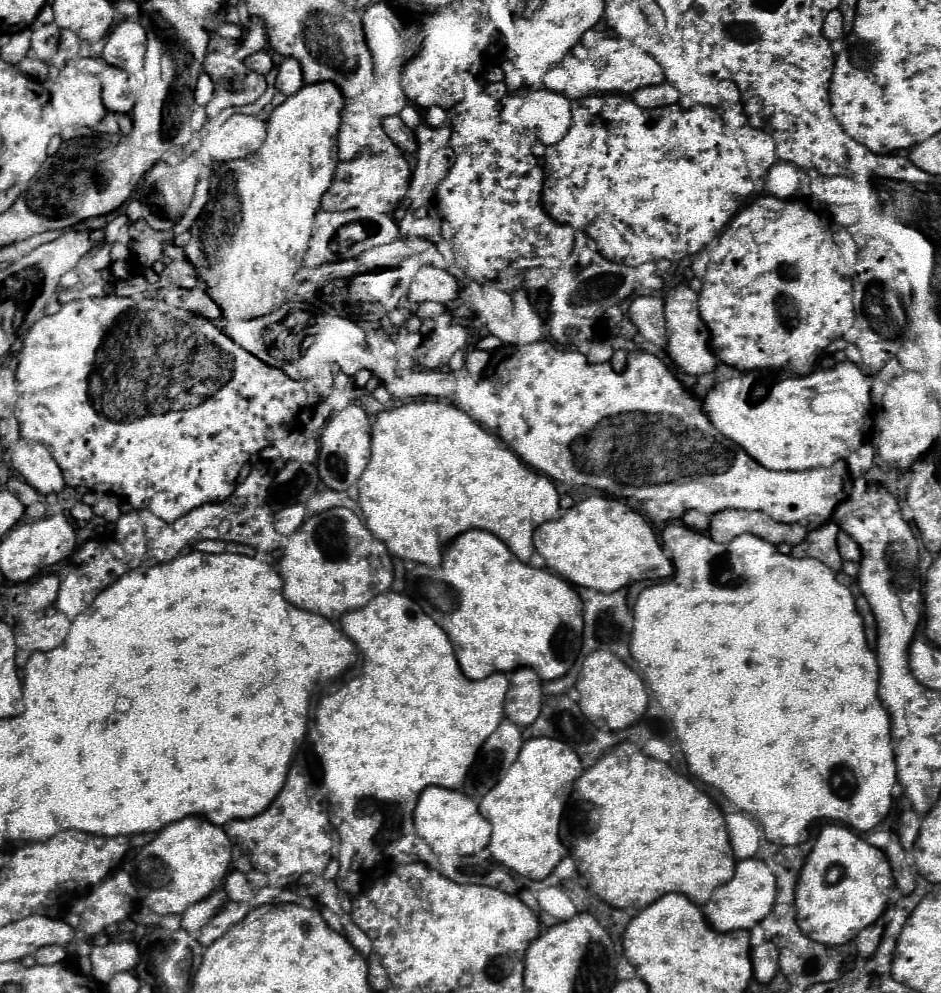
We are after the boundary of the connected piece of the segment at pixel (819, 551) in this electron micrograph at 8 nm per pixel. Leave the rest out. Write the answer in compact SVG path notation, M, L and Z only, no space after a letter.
M828 520L822 526L818 526L818 530L810 530L806 534L806 538L792 548L792 556L812 556L818 558L820 562L826 562L826 566L830 566L830 570L838 572L842 566L842 558L836 550L836 534L838 534L838 524Z

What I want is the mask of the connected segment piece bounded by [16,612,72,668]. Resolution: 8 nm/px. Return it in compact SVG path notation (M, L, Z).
M52 612L46 616L40 616L34 624L34 630L28 634L22 634L22 626L16 626L16 644L18 644L18 652L16 652L16 666L24 668L30 654L34 650L52 650L54 646L60 646L66 638L66 634L70 632L70 620L60 614L60 612Z

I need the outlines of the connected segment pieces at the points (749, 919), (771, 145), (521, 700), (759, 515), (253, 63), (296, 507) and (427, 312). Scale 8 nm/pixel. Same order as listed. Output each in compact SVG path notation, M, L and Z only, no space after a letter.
M758 858L740 860L736 864L734 878L716 888L712 898L702 906L710 926L718 932L732 932L732 930L750 930L754 928L774 906L776 902L776 876L772 874L770 866Z
M752 126L738 128L734 132L734 138L746 152L752 178L764 178L778 160L776 142L770 138L770 134L766 134L764 130L752 128Z
M516 666L510 672L510 688L506 692L506 716L518 726L528 726L540 714L540 704L540 676L530 666Z
M718 510L718 514L710 518L708 530L716 542L730 542L742 532L752 532L772 544L798 544L806 534L804 526L798 526L798 522L774 522L768 514L754 510Z
M260 50L260 52L252 54L252 56L246 60L246 64L248 64L248 68L250 68L250 70L260 72L260 74L268 74L268 72L272 70L272 66L274 66L272 58L270 58L264 50Z
M292 504L292 506L282 508L276 514L276 530L280 534L292 534L294 530L298 530L298 526L302 526L306 514L308 510L304 504Z
M422 302L418 308L418 316L424 318L438 318L444 312L444 304L434 304L434 302Z

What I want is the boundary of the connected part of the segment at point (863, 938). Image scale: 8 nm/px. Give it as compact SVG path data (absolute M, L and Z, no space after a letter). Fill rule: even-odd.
M880 922L866 926L866 930L860 930L858 936L856 936L860 956L868 958L870 954L874 954L874 950L878 948L878 942L880 942L880 938L882 938L882 934L884 934L884 926L882 926Z

